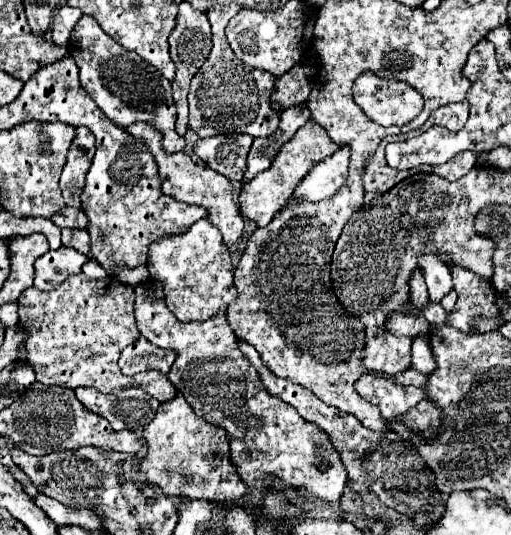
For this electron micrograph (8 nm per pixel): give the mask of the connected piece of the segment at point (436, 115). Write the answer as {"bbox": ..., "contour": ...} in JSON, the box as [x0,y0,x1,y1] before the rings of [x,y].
{"bbox":[423,100,469,132],"contour":[[[463,100],[463,102],[457,102],[457,104],[447,104],[445,108],[437,108],[429,120],[423,124],[423,128],[429,128],[429,126],[443,126],[443,128],[449,128],[451,132],[459,132],[465,122],[469,118],[469,102]]]}

